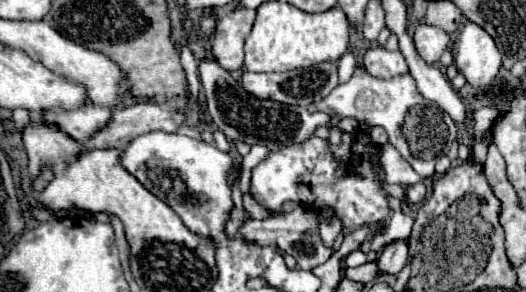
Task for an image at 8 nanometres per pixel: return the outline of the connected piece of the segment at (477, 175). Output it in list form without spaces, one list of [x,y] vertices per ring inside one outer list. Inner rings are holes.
[[[463,162],[463,164],[447,170],[447,172],[433,184],[433,194],[431,194],[431,198],[419,208],[413,226],[427,226],[433,218],[437,218],[437,214],[443,214],[443,212],[445,212],[445,206],[449,206],[451,202],[455,202],[459,196],[465,196],[465,194],[479,194],[479,196],[485,200],[485,204],[483,204],[483,218],[485,218],[487,222],[491,222],[493,228],[495,228],[495,234],[491,236],[491,240],[503,240],[503,228],[501,228],[501,224],[497,222],[497,220],[499,220],[499,212],[501,212],[501,204],[493,204],[491,186],[489,186],[489,182],[487,182],[487,178],[485,178],[485,172],[483,172],[483,166],[481,166],[479,162],[473,162],[473,164],[471,164],[471,162]]]

